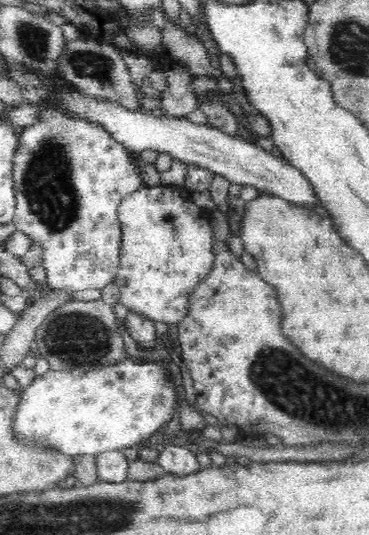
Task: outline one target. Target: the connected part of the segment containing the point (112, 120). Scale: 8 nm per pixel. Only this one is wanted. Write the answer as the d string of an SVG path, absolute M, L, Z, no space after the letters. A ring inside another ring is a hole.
M72 86L65 89L65 92L57 92L57 105L61 105L65 111L71 111L82 118L98 122L111 133L115 141L134 154L143 150L167 152L174 159L182 160L187 165L197 164L201 168L207 168L216 175L225 177L230 183L249 184L257 188L259 193L268 192L289 203L310 209L317 206L323 207L323 203L317 199L316 190L311 182L289 161L267 152L256 143L249 143L239 137L224 134L209 124L191 123L187 119L165 115L155 117L150 112L130 112L119 104L86 96Z

